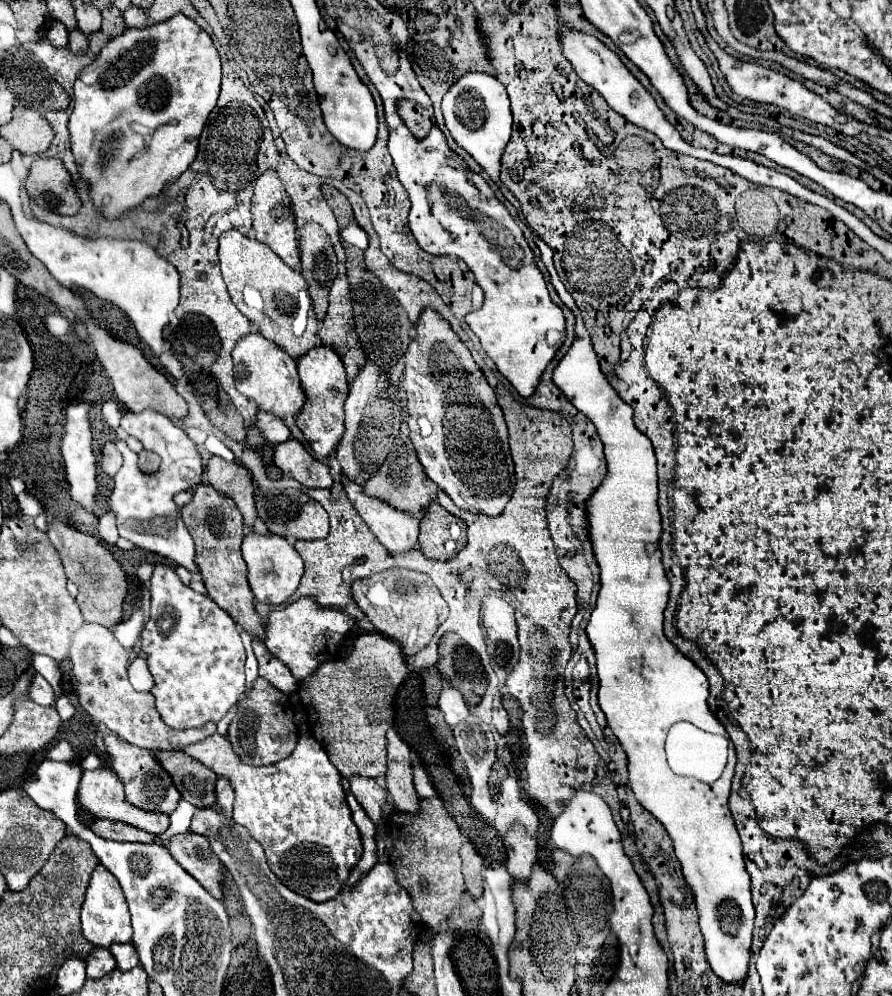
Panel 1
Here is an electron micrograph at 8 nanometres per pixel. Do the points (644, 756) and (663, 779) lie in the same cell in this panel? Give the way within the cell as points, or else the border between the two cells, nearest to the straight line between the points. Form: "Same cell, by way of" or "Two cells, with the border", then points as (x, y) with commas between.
Same cell, by way of (656, 768)

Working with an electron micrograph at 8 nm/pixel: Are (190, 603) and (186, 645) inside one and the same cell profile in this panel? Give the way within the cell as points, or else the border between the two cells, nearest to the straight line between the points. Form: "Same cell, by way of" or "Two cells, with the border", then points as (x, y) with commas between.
Same cell, by way of (184, 624)

